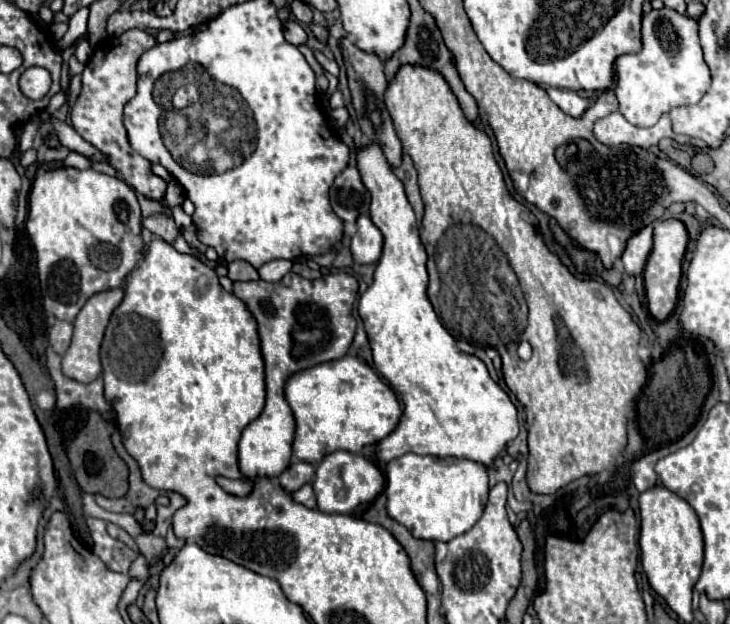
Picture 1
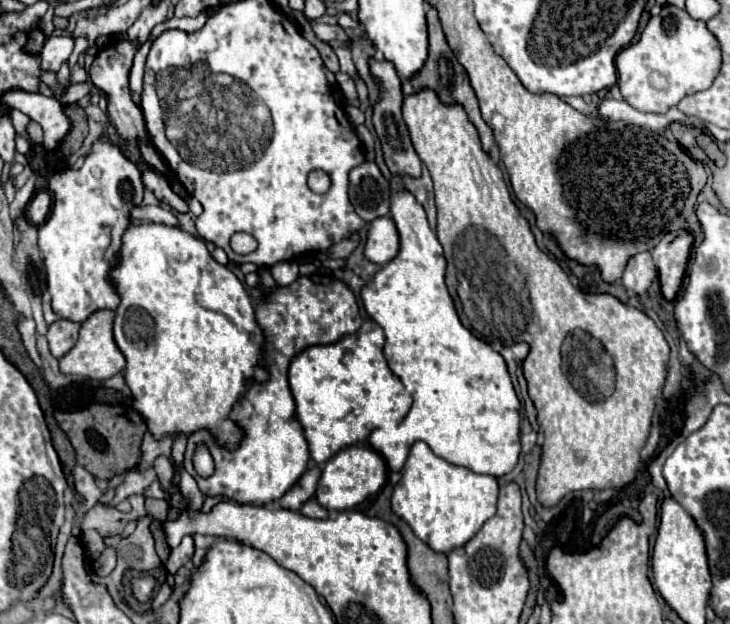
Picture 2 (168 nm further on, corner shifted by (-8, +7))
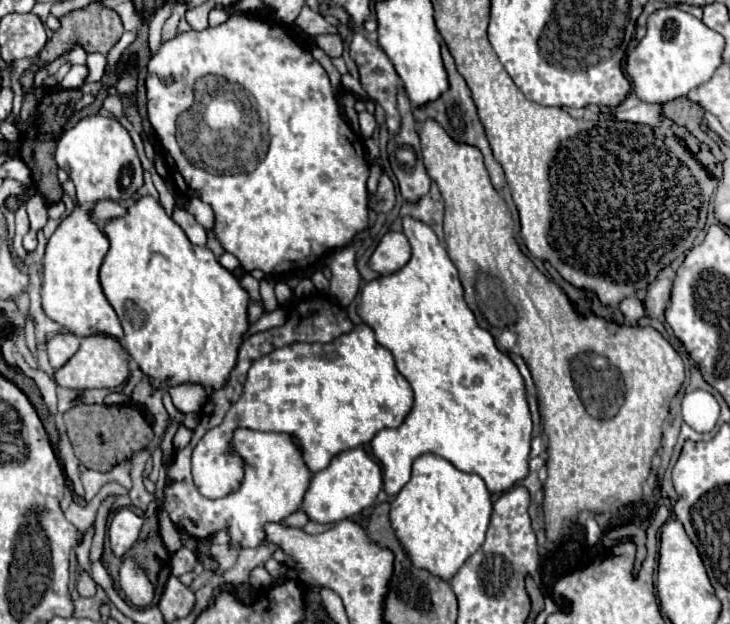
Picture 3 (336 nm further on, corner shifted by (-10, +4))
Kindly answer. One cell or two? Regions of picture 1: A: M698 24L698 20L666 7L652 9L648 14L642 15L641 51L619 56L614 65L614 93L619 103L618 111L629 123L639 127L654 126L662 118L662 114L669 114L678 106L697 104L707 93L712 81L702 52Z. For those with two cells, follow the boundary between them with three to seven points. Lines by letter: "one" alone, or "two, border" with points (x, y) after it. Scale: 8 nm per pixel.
A: one

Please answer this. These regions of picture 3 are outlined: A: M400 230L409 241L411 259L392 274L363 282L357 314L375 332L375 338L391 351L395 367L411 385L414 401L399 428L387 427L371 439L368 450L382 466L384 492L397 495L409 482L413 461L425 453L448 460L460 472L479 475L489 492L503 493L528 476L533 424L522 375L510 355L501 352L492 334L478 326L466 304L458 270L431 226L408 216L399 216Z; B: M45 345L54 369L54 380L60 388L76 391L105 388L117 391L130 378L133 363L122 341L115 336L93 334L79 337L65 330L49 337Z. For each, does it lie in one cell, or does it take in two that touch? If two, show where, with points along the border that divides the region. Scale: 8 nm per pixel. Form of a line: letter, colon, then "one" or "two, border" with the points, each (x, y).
A: one
B: two, border (82, 337), (76, 351), (54, 371)

